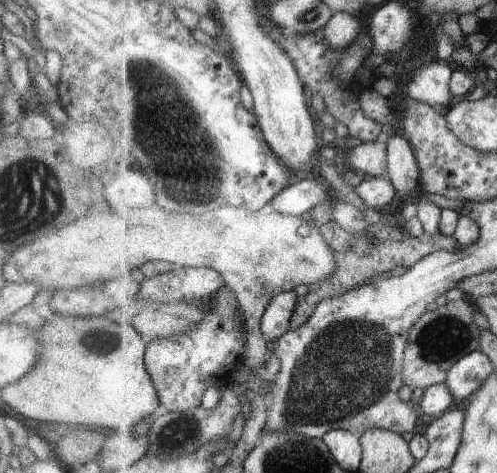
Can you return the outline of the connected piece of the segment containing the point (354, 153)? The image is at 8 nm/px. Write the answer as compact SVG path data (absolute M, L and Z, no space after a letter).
M384 139L376 142L359 142L358 145L349 148L344 146L345 159L348 165L354 167L364 176L374 178L382 176L387 167L388 147Z

